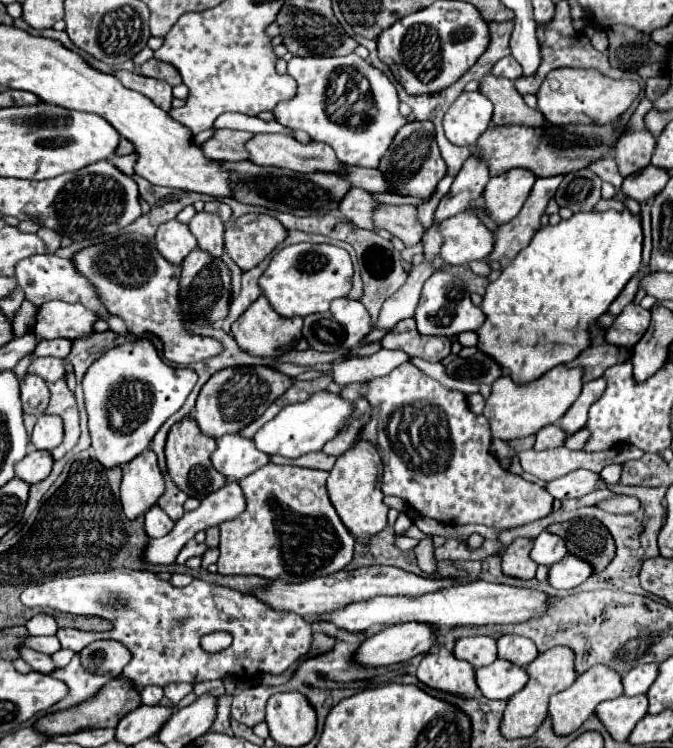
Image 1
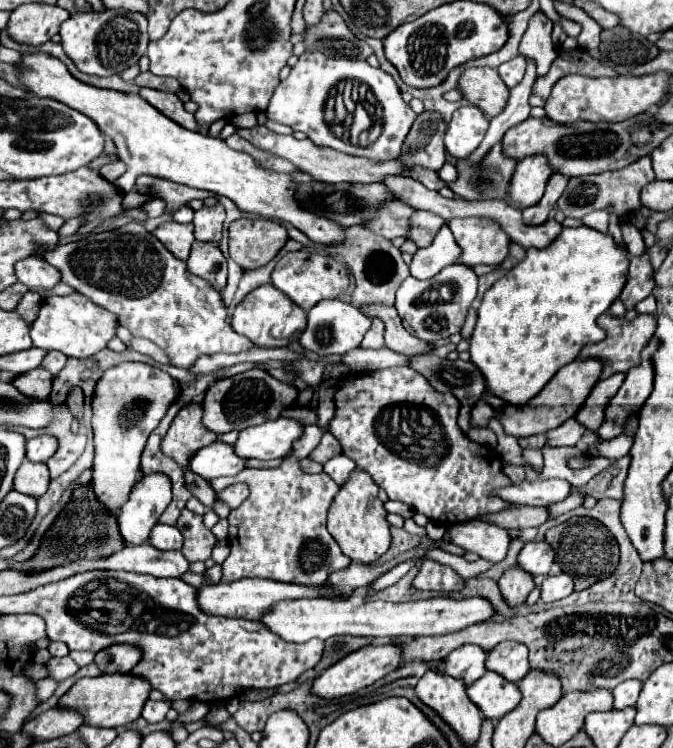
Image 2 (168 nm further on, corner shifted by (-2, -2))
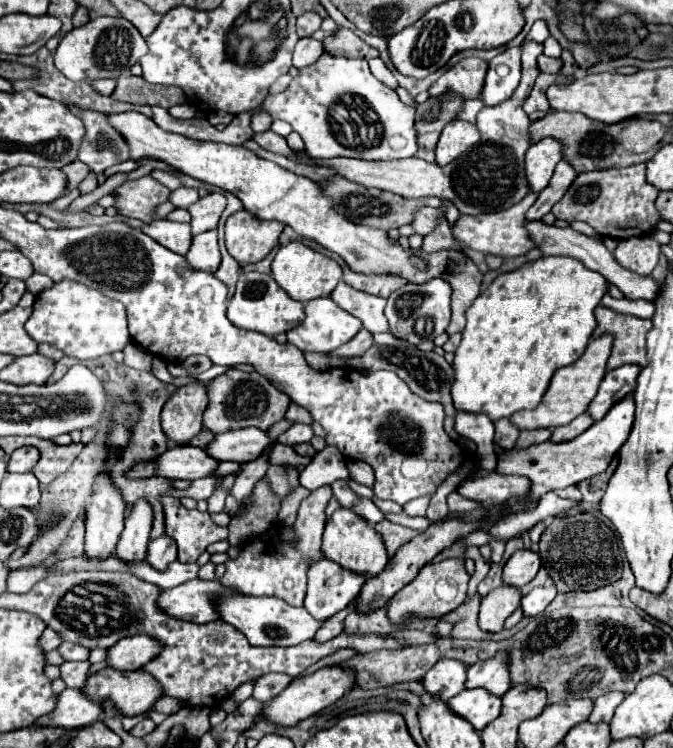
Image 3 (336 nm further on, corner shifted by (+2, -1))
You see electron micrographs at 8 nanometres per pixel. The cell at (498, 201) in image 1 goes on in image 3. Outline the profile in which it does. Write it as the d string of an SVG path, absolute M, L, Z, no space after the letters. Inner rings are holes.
M554 138L540 140L528 148L528 152L526 152L526 180L528 180L528 186L532 192L542 192L548 186L550 176L560 160L562 160L560 142Z

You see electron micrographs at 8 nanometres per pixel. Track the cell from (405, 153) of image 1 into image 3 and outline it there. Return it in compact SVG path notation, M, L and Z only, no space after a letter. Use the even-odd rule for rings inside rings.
M448 92L444 96L428 98L426 102L416 106L416 132L418 132L418 148L434 150L444 126L458 116L462 108L460 96Z

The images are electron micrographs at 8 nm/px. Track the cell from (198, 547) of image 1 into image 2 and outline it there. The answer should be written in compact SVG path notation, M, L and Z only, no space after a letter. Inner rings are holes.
M188 509L180 513L180 519L176 523L176 529L184 535L184 547L182 555L194 563L194 561L206 561L212 553L212 547L216 543L216 537L210 529L204 527L202 515L196 515Z

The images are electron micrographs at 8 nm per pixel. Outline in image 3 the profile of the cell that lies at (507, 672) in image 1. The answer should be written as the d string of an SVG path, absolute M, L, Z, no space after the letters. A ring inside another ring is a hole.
M486 688L464 690L450 698L448 706L452 706L452 710L456 710L456 714L460 714L462 718L468 718L468 722L472 722L476 730L486 728L502 712L502 700Z

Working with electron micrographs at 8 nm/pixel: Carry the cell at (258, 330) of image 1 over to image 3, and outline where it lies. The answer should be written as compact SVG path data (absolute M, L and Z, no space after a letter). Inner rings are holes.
M250 272L238 278L236 292L228 304L228 320L238 328L276 338L278 334L292 330L304 320L304 304L288 298L288 294L284 294L284 290L280 290L280 286L276 286L274 278L270 278L268 274Z

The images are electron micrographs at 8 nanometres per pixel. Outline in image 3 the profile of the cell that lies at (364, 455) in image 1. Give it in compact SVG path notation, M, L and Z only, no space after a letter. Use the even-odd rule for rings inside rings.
M340 506L328 520L324 538L322 538L322 550L326 558L340 562L344 568L356 570L360 574L370 574L370 576L376 576L378 572L382 572L388 562L386 544L382 536L362 516L358 516L354 510L344 508L344 506Z

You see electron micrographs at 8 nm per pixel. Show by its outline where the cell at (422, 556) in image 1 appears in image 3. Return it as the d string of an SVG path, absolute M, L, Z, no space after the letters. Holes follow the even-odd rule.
M448 558L438 564L426 564L420 568L418 576L404 586L404 590L396 592L388 602L388 618L398 624L410 614L420 616L442 616L454 608L458 608L466 600L470 574L464 568L464 558Z

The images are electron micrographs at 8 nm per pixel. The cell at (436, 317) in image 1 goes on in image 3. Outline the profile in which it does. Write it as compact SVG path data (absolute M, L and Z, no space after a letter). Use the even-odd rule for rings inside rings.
M432 278L424 284L414 284L414 282L404 284L388 298L384 310L390 322L390 332L410 344L420 344L424 340L430 340L430 334L432 336L444 334L452 318L450 300L452 300L452 286L444 278Z

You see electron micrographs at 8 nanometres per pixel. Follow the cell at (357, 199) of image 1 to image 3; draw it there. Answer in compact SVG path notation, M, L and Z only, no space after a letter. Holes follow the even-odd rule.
M418 208L418 210L414 210L414 218L412 218L410 226L414 228L416 234L424 236L424 234L428 234L428 232L434 230L434 226L436 226L436 214L438 214L436 208Z

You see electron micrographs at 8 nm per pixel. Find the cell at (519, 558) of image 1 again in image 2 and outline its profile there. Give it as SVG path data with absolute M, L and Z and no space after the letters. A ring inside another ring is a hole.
M514 565L512 569L504 571L504 575L498 581L498 587L508 607L518 607L526 601L528 593L534 589L534 581L532 581L532 575L524 573L524 569Z

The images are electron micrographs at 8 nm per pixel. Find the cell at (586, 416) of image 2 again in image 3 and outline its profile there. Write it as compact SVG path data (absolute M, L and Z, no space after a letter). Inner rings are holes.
M626 364L606 372L606 376L600 382L598 394L592 398L586 410L588 416L592 416L594 420L602 420L608 408L616 404L616 400L622 400L626 394L634 392L638 372L640 372L640 366L634 366L634 364Z

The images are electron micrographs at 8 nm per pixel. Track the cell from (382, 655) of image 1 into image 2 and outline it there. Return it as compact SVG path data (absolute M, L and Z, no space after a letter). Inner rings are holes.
M368 645L358 651L352 651L350 655L346 655L344 659L340 659L332 667L328 667L320 677L316 677L312 683L312 695L326 699L326 701L346 697L346 695L352 695L352 693L372 685L374 681L396 671L398 667L400 667L400 647L396 647L396 645Z

